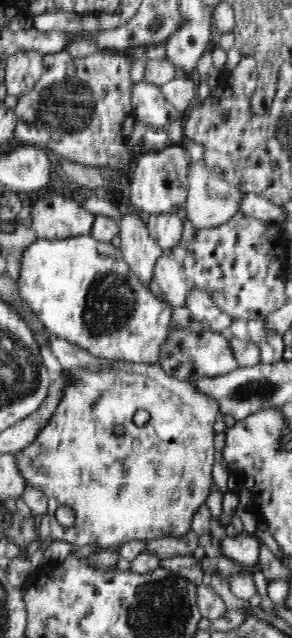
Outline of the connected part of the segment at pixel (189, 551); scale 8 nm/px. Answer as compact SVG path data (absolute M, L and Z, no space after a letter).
M189 529L189 532L181 537L165 537L147 542L144 552L157 555L159 560L191 557L197 545L199 545L198 535Z

